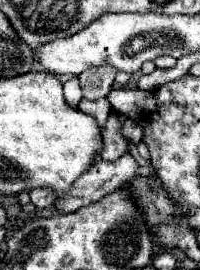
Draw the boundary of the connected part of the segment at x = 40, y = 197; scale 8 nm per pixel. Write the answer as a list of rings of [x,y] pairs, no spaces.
[[[38,188],[38,190],[30,192],[30,202],[32,202],[36,208],[46,208],[46,206],[54,204],[54,194],[52,194],[50,190]]]

